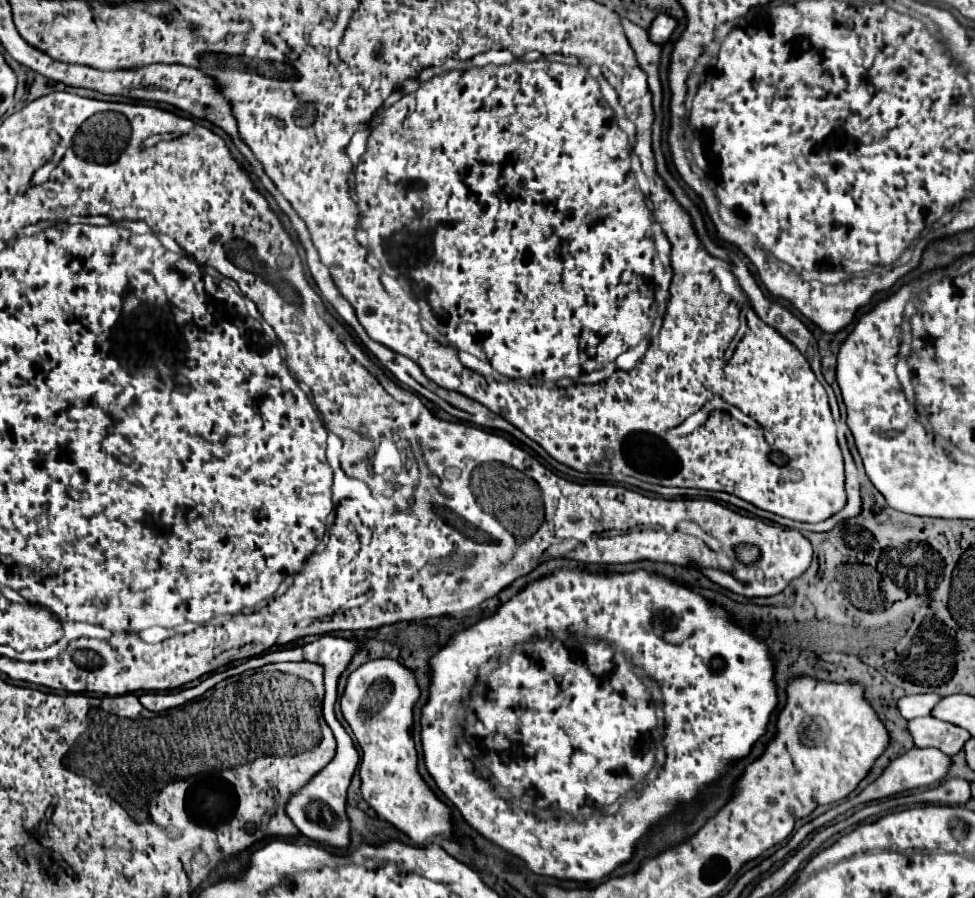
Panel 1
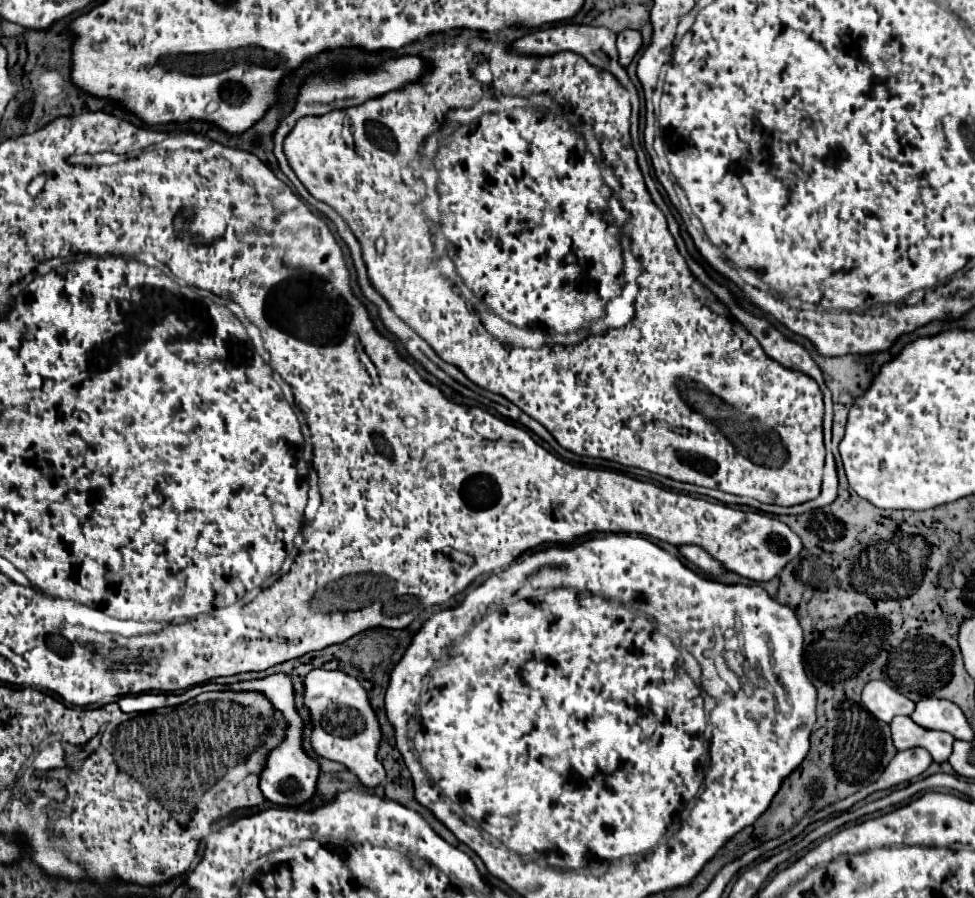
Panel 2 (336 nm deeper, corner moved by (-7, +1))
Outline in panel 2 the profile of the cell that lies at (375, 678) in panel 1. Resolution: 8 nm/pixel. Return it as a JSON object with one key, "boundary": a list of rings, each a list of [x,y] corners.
{"boundary":[[[312,670],[304,678],[304,706],[308,708],[312,722],[312,750],[322,758],[344,764],[358,776],[364,788],[380,786],[386,778],[384,766],[376,760],[382,734],[368,694],[358,680],[338,670]]]}

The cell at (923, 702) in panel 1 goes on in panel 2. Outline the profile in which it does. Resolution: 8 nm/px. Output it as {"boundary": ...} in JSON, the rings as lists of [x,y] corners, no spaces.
{"boundary":[[[872,680],[862,690],[862,704],[882,722],[890,722],[894,716],[904,714],[910,716],[914,710],[914,702],[908,700],[898,690],[890,688],[884,680]]]}

